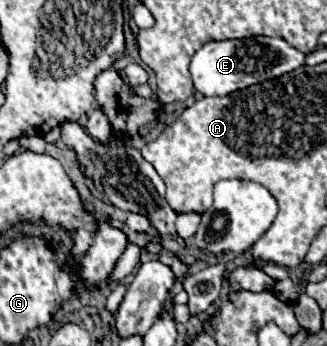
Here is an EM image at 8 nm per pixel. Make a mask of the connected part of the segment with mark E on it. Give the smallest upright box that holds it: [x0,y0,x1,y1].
[190,37,306,95]

